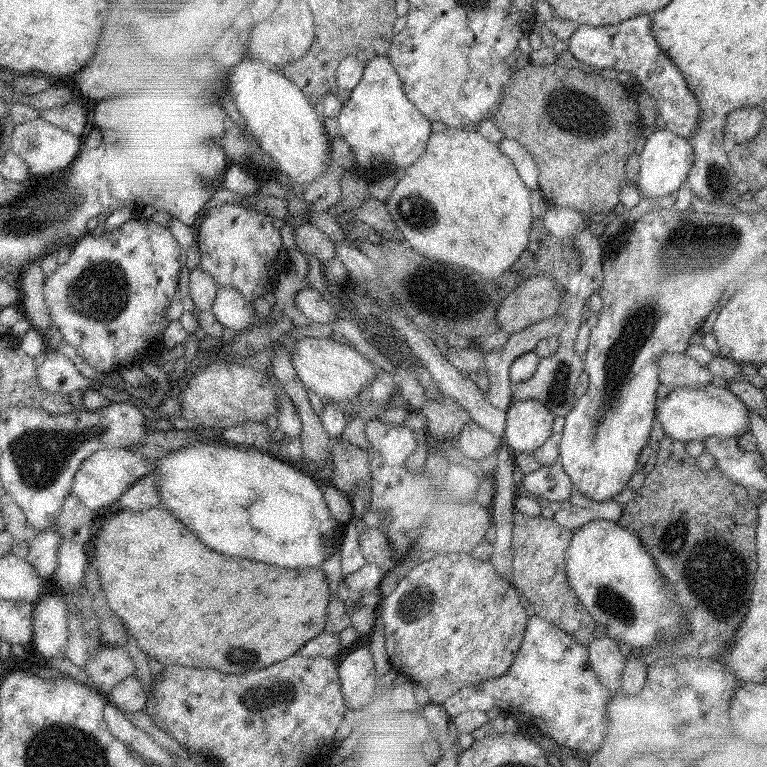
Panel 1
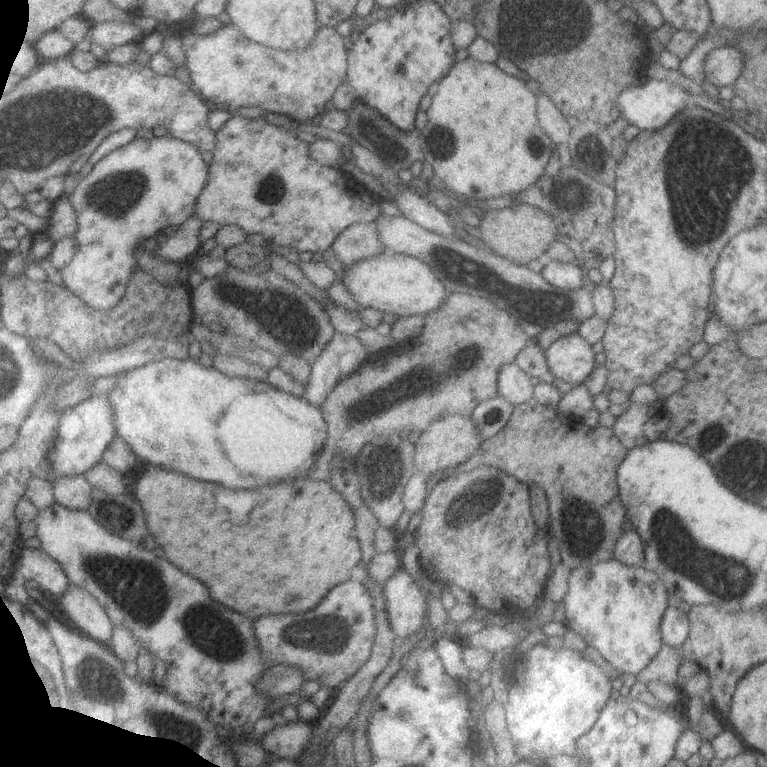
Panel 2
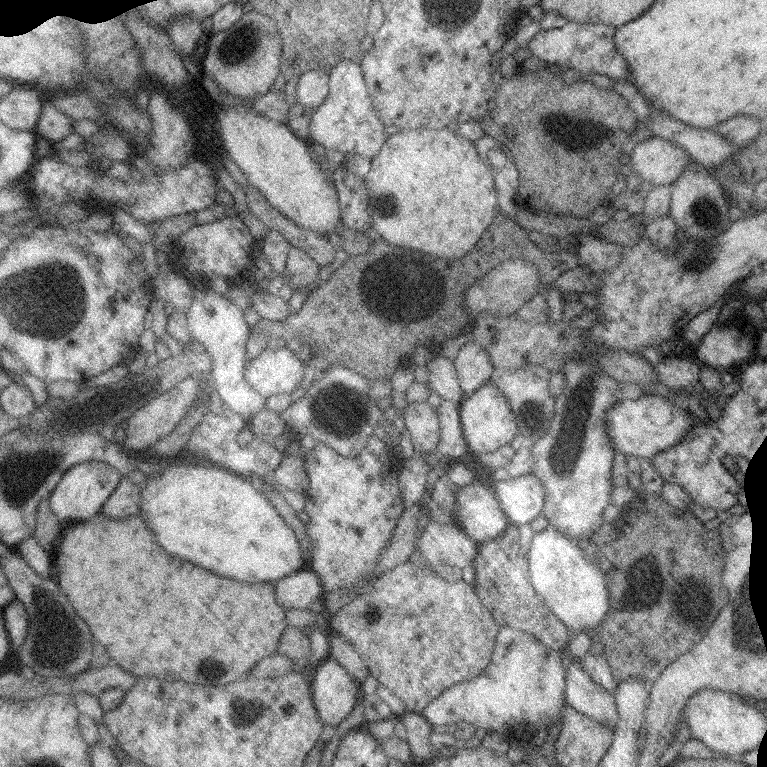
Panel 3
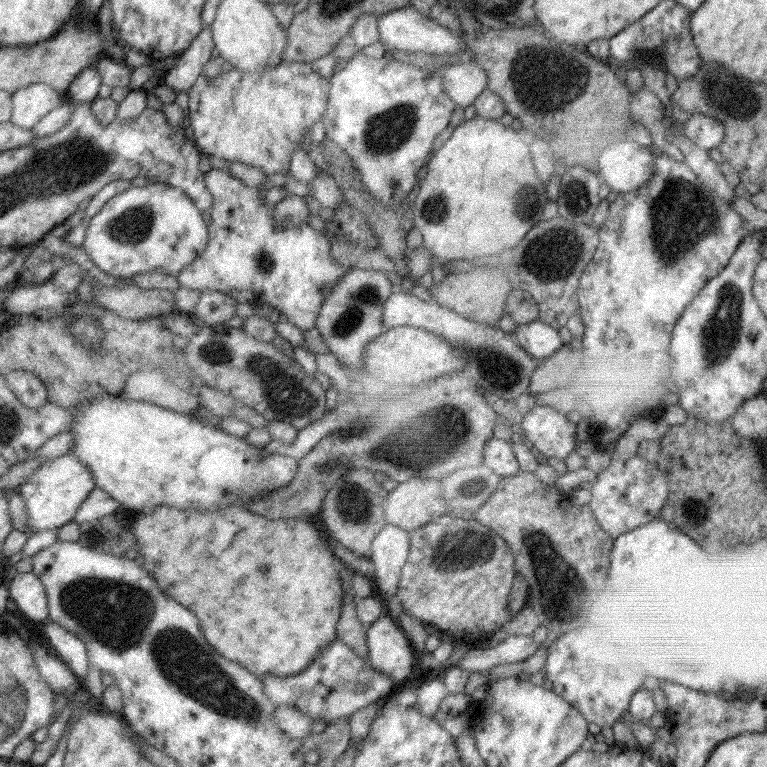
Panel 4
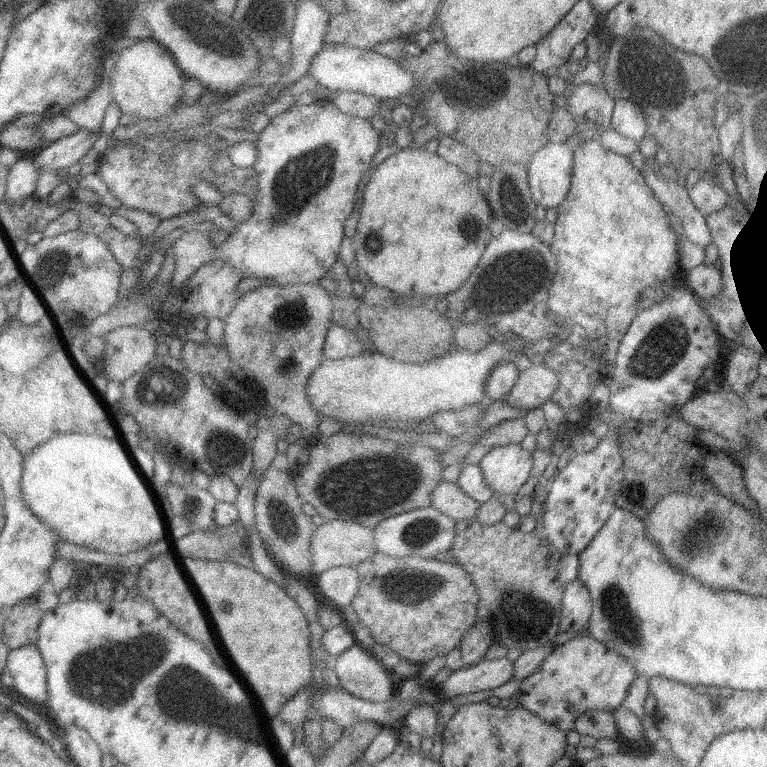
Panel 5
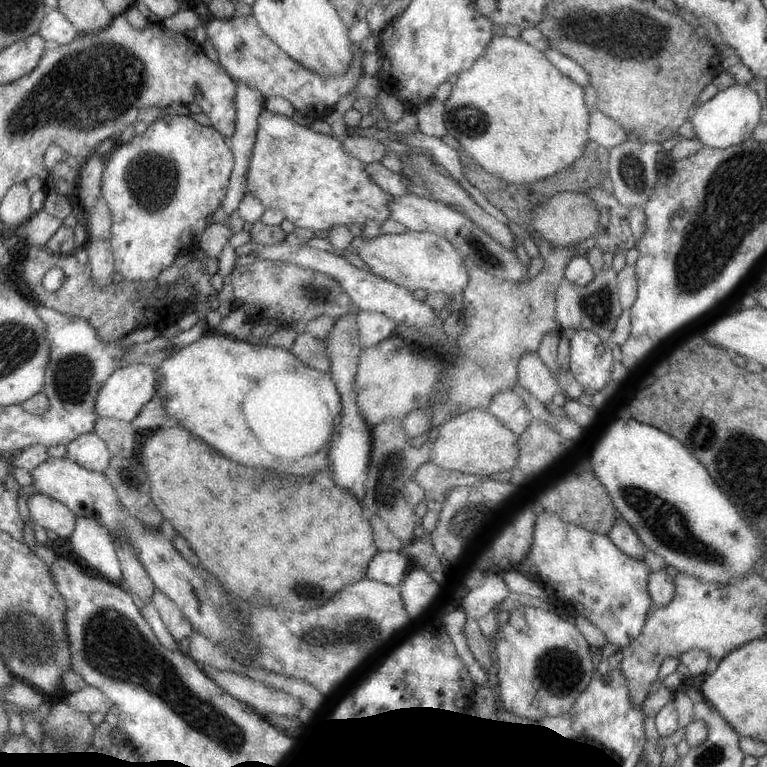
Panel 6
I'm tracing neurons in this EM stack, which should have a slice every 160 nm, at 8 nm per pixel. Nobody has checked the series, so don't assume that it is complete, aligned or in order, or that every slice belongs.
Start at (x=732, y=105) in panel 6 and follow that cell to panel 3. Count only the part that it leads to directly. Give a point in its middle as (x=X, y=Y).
(x=660, y=163)

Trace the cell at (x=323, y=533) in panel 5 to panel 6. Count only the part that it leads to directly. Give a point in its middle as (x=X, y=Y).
(x=470, y=444)

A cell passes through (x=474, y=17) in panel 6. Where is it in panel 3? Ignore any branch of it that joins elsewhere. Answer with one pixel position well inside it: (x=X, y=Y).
(x=347, y=121)

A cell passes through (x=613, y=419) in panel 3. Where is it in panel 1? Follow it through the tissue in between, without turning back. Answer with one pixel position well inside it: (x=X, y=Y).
(x=687, y=415)

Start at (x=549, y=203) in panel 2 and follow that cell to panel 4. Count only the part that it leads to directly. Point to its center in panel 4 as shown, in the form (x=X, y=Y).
(x=547, y=262)

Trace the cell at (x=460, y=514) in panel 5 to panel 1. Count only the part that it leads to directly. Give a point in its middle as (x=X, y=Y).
(x=475, y=444)

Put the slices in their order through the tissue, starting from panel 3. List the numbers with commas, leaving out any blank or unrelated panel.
3, 1, 6, 2, 4, 5

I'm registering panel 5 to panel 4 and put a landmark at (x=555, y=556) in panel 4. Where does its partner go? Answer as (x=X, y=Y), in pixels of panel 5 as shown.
(x=515, y=578)

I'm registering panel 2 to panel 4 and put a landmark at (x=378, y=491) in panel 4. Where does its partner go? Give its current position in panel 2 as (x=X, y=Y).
(x=399, y=441)

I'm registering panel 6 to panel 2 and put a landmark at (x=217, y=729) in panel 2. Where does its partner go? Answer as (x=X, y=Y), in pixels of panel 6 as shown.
(x=249, y=733)

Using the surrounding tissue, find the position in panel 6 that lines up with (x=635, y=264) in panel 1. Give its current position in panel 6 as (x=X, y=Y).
(x=700, y=200)

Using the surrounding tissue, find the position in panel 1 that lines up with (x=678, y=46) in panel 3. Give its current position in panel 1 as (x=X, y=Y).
(x=701, y=33)

